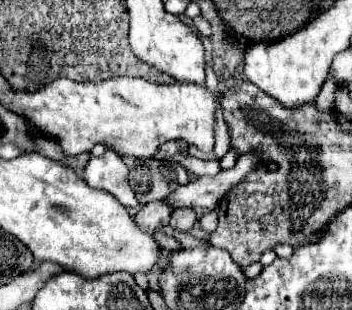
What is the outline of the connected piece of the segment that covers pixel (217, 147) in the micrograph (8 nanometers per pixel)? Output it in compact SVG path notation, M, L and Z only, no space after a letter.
M218 102L216 110L216 144L214 144L214 154L216 158L222 158L230 150L230 134L228 134L228 124L222 114L222 104Z

